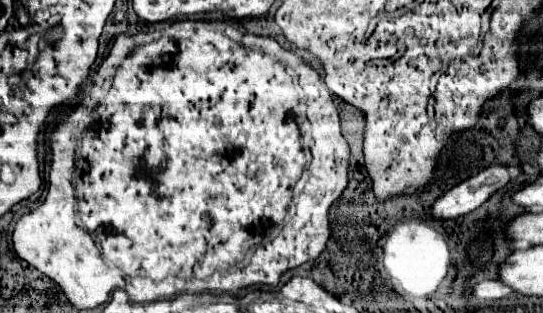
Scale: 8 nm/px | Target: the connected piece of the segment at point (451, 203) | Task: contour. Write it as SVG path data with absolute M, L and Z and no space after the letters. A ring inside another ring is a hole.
M492 164L480 174L460 182L450 192L442 194L434 206L432 214L438 218L458 218L476 208L480 208L494 192L502 190L510 182L508 168L504 164Z

